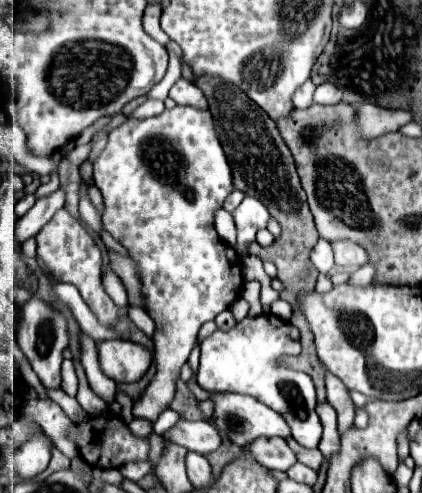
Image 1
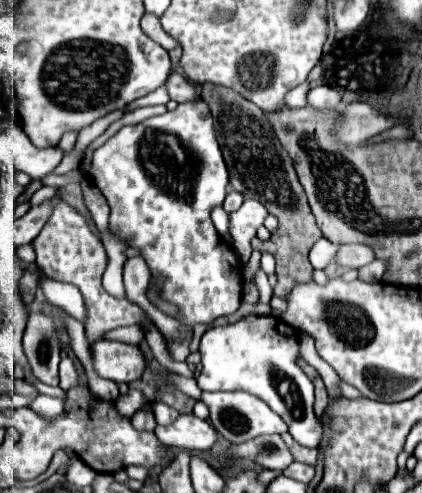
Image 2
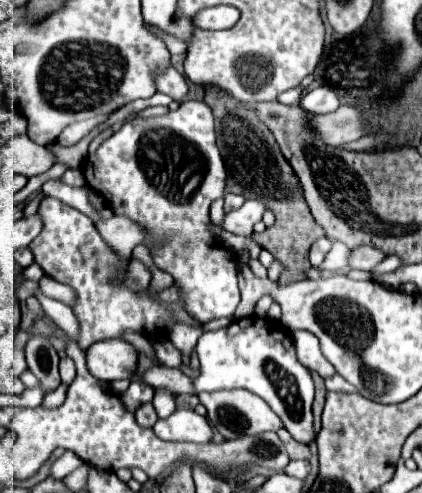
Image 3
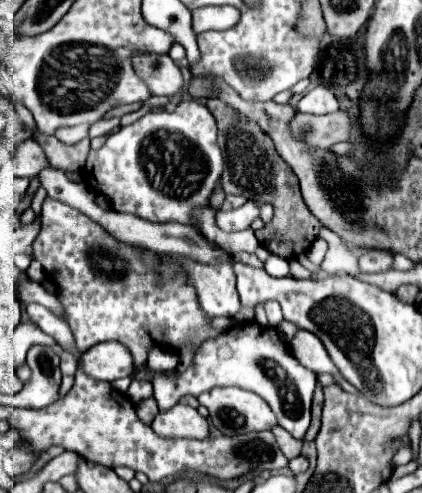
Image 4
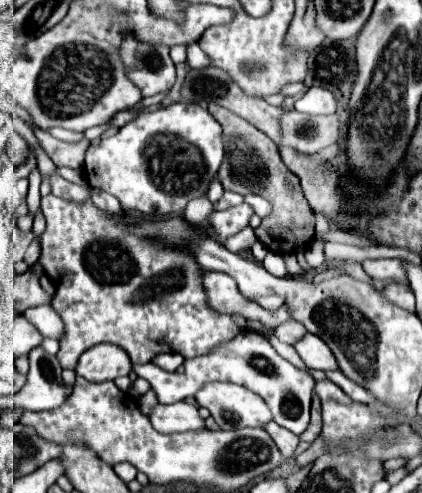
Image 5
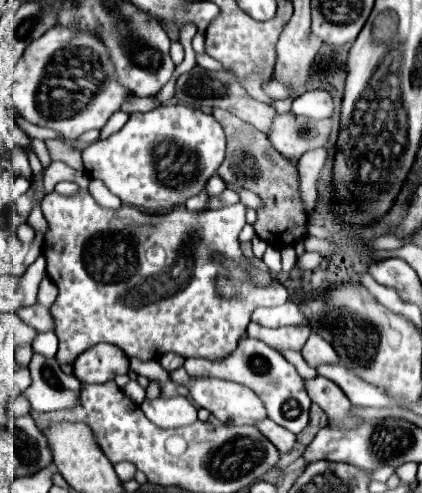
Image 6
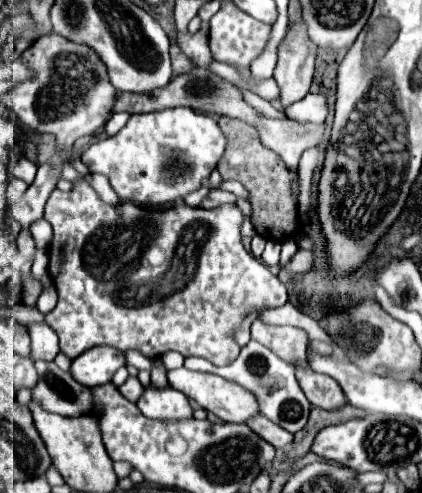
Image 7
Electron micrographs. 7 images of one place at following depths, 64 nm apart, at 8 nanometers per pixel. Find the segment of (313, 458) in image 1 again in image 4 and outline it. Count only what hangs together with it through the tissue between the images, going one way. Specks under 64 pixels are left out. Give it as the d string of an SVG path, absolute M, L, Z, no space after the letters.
M276 426L272 432L274 432L274 436L276 436L276 440L278 440L278 444L280 444L280 448L282 448L282 452L284 452L284 456L286 456L288 460L300 456L300 452L302 452L302 442L300 442L300 440L292 438L292 436L290 436L284 428L280 428L280 426Z

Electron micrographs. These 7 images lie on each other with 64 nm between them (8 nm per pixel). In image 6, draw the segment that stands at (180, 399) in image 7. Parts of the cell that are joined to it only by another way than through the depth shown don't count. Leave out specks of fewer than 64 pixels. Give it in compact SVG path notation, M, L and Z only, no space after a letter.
M156 398L156 400L144 400L140 404L142 412L150 422L154 422L158 428L182 428L190 426L198 420L196 406L192 406L186 398Z

